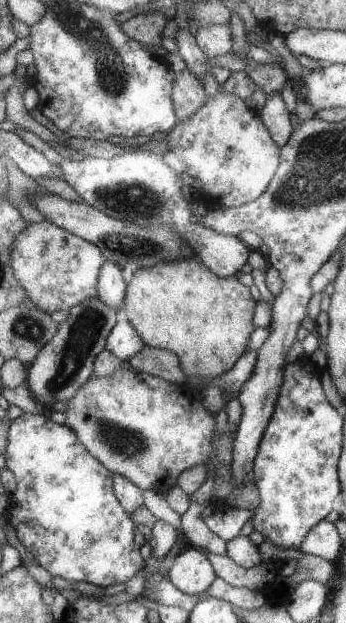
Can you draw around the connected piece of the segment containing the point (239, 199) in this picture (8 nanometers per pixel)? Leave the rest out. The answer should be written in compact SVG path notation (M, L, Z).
M221 88L190 120L180 121L169 131L163 145L187 166L183 172L186 182L198 181L214 207L236 208L259 199L268 190L282 160L282 147L267 129L262 114L247 106L237 94L225 93Z

